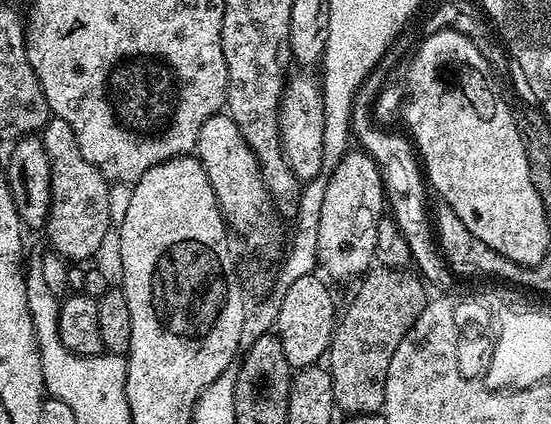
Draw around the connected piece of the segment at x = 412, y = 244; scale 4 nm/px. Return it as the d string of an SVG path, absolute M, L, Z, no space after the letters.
M363 85L359 87L352 105L351 129L355 139L360 140L361 149L369 153L381 172L383 193L389 209L390 206L392 208L390 214L408 241L411 261L415 267L417 264L419 268L417 271L427 283L448 288L456 282L456 277L437 247L430 217L430 206L429 203L426 204L428 188L424 183L422 168L413 145L407 137L404 139L392 132L386 132L376 126L372 120L372 104L383 93L383 90L384 88L365 88Z

